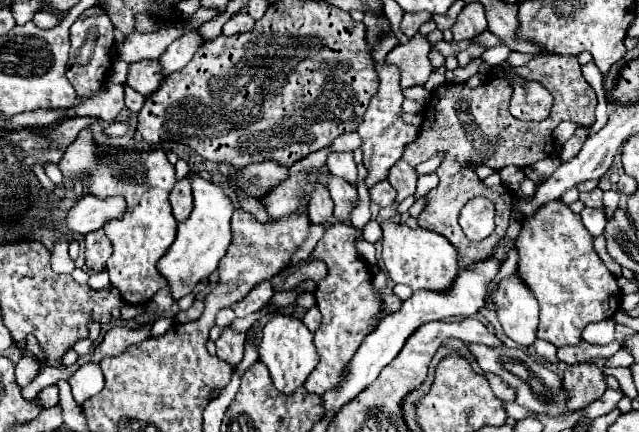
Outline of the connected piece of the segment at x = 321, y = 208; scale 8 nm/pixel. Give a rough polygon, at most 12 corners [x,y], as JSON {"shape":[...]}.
{"shape":[[322,184],[308,206],[312,224],[328,226],[334,202]]}

